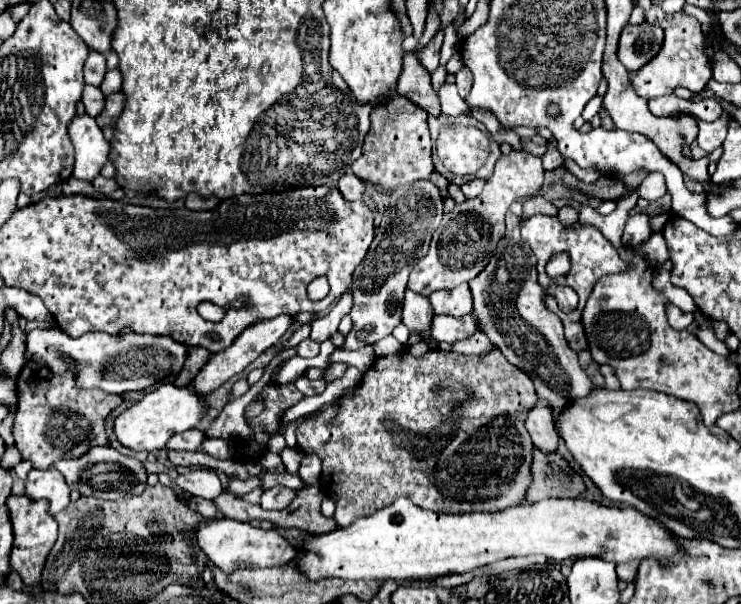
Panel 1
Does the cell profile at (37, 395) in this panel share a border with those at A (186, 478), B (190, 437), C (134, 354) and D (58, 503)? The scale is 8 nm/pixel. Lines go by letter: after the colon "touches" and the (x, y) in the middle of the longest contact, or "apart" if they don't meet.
A: apart
B: apart
C: touches (87, 388)
D: touches (42, 469)

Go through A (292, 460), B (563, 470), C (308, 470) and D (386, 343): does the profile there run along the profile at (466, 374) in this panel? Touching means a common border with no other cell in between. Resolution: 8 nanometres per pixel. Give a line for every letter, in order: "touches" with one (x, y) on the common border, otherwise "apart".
A: touches (301, 448)
B: touches (530, 474)
C: touches (321, 463)
D: touches (389, 354)

